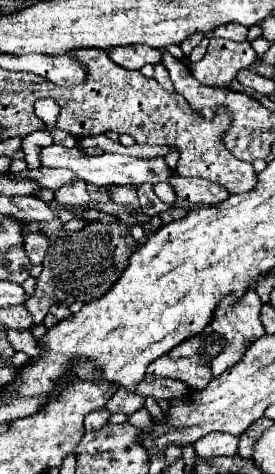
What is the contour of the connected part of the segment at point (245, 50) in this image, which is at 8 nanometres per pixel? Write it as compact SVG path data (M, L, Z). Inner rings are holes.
M210 38L206 56L200 62L190 64L190 70L202 84L228 88L236 72L248 68L254 62L252 56L256 56L256 52L252 50L250 42L230 42Z

